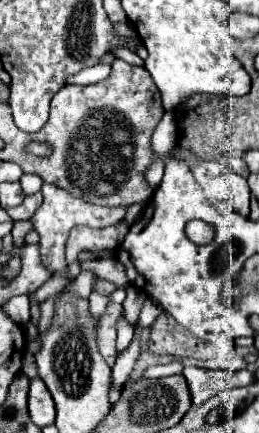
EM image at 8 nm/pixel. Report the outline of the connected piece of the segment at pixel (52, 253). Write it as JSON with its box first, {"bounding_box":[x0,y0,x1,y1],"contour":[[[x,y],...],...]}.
{"bounding_box":[32,183,130,275],"contour":[[[44,183],[42,185],[42,195],[44,195],[44,203],[34,213],[32,221],[34,221],[34,229],[40,235],[42,261],[54,275],[60,275],[60,273],[66,271],[64,245],[66,245],[66,239],[68,239],[68,233],[70,233],[72,227],[76,227],[76,225],[108,227],[108,225],[114,225],[114,223],[122,221],[126,217],[128,209],[130,209],[130,207],[102,207],[102,205],[94,205],[94,203],[88,203],[88,201],[82,201],[82,199],[74,197],[72,193],[66,193],[66,189],[60,189],[60,187],[52,185],[52,183]]]}

